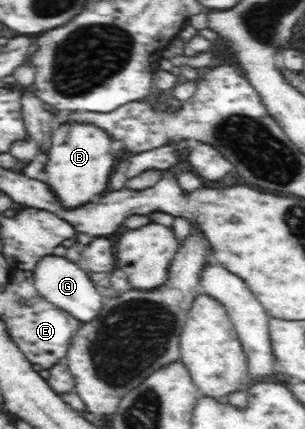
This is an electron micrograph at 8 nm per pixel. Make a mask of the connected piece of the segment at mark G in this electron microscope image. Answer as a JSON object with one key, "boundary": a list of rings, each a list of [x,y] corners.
{"boundary":[[[46,256],[33,271],[33,283],[38,292],[58,308],[69,312],[82,322],[94,320],[102,310],[102,299],[94,283],[86,275],[86,271],[80,269],[78,264],[72,263],[67,258],[58,256]]]}

